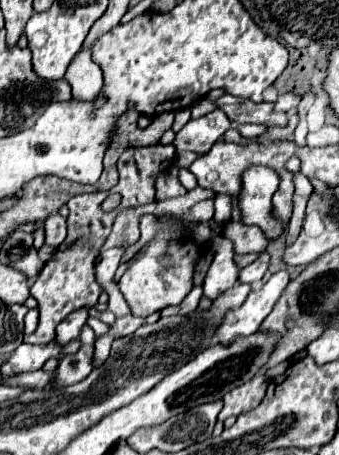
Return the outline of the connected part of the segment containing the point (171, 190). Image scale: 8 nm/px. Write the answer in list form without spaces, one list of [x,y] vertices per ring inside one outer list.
[[[170,168],[168,174],[160,174],[160,178],[156,180],[156,200],[176,198],[176,196],[184,196],[184,194],[188,192],[188,190],[178,182],[176,170],[178,170],[178,168]]]

